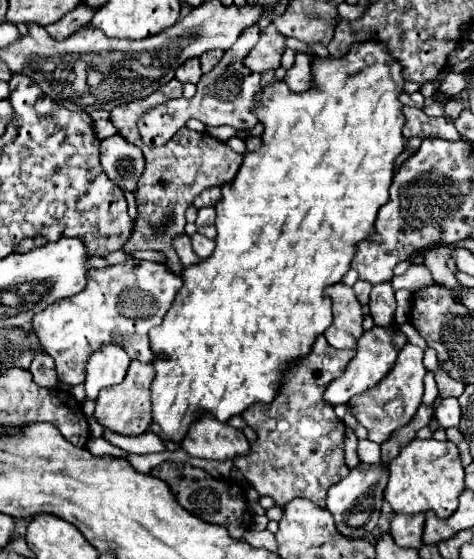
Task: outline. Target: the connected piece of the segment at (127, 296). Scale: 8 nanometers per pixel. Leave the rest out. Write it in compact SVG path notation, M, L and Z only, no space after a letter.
M127 258L123 264L107 268L91 268L87 288L71 298L57 300L33 318L33 328L45 348L45 352L57 364L57 376L71 386L83 384L85 366L93 352L103 344L119 344L125 352L133 354L131 360L145 364L153 362L149 348L149 330L163 322L163 316L173 304L175 294L183 286L179 274L167 268L167 264L145 262Z

